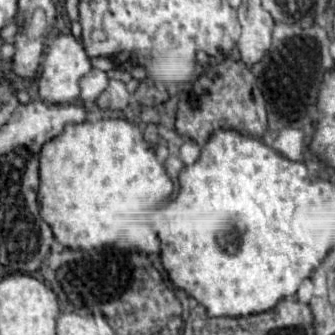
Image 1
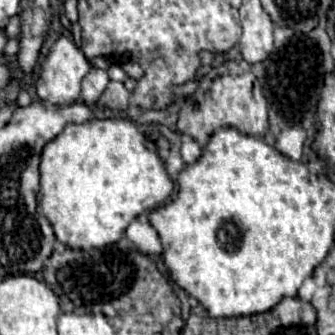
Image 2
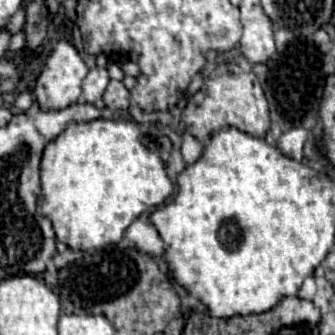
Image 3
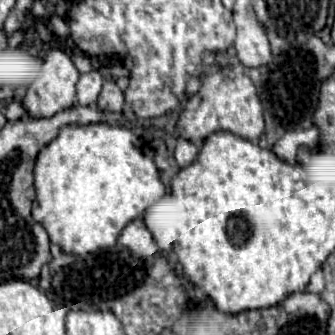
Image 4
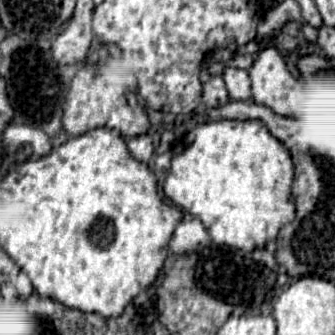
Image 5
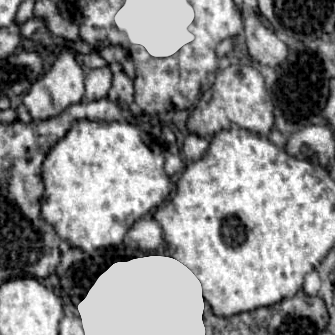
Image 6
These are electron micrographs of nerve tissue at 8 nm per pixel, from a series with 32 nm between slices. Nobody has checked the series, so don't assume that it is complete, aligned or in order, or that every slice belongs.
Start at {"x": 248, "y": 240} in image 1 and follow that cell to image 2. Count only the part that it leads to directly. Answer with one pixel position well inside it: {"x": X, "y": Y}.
{"x": 249, "y": 226}

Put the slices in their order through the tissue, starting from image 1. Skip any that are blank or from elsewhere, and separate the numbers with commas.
1, 2, 3, 4, 5, 6

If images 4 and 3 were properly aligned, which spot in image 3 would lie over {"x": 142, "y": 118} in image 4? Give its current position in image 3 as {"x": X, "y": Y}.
{"x": 149, "y": 114}

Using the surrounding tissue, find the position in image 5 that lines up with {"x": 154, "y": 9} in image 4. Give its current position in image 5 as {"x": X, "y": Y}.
{"x": 173, "y": 5}

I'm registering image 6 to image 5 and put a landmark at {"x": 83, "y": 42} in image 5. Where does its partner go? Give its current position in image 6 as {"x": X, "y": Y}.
{"x": 251, "y": 42}

